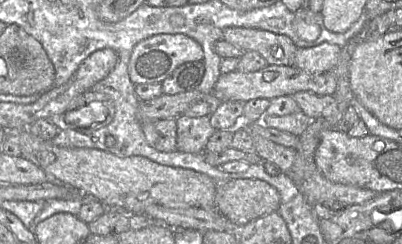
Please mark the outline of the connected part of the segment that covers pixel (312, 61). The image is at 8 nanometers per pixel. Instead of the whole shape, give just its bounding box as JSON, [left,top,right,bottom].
[294,42,341,74]

